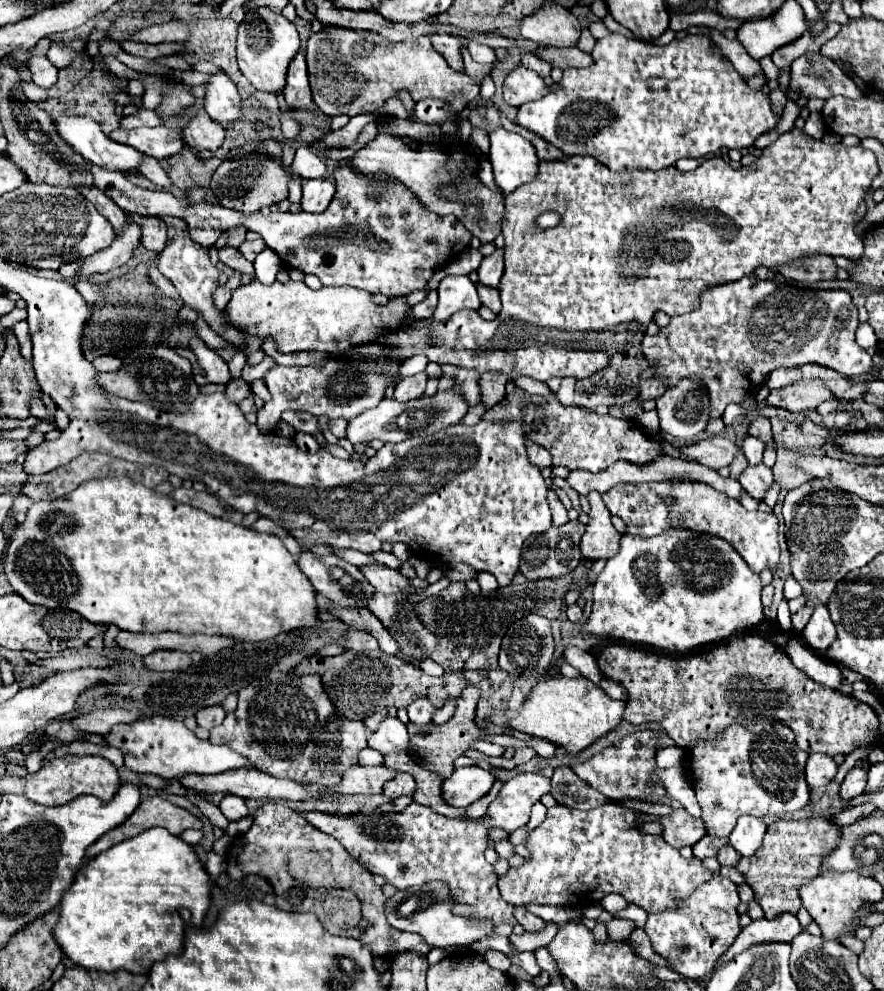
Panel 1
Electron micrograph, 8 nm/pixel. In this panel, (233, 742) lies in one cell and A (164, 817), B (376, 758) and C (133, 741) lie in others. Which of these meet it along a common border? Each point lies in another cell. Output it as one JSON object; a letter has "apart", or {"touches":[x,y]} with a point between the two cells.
{"A":"apart","B":{"touches":[360,752]},"C":{"touches":[232,749]}}

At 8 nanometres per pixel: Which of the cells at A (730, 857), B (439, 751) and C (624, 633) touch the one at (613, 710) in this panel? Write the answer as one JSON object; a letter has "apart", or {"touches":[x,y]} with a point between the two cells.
{"A":"apart","B":{"touches":[546,740]},"C":"apart"}

